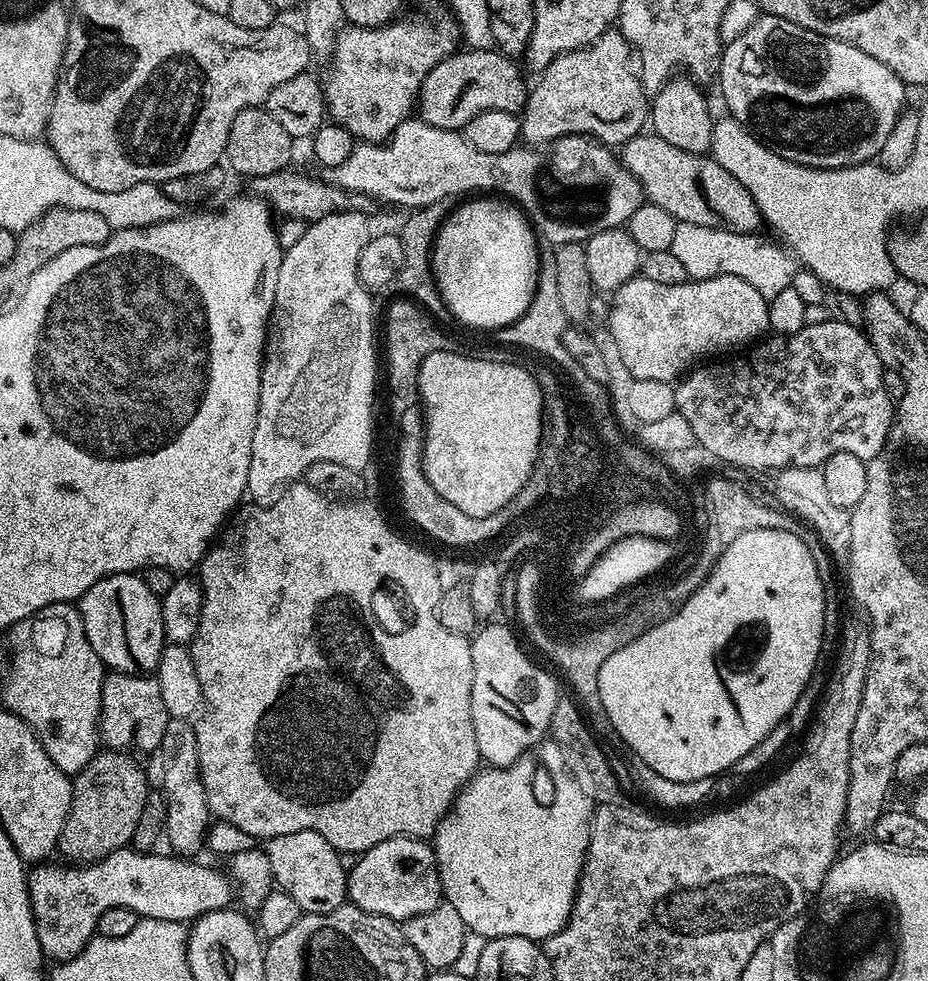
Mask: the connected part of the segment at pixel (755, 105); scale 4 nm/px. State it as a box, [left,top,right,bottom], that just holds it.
[719,14,906,168]

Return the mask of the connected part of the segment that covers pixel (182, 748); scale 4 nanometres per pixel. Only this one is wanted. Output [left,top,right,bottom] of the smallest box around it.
[158,717,212,856]

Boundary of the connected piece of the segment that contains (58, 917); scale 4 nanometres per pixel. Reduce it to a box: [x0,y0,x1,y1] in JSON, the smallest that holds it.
[28,846,234,962]

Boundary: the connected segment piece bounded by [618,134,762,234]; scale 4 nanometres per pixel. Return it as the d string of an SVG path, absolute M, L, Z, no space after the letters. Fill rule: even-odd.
M641 134L627 140L618 156L630 174L641 184L647 203L662 206L681 224L724 228L727 232L755 233L762 224L760 207L750 190L730 170L718 166L708 154L683 152L661 136Z

